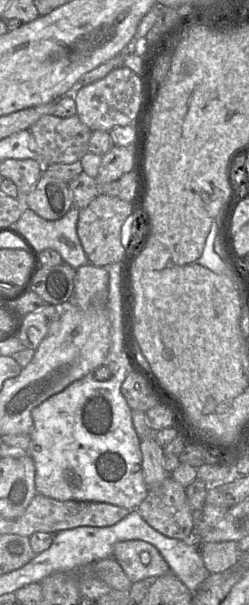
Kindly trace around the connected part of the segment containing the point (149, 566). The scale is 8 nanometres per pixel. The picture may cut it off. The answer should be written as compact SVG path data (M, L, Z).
M143 540L115 543L112 556L132 583L146 578L154 579L170 572L166 560L158 549Z

